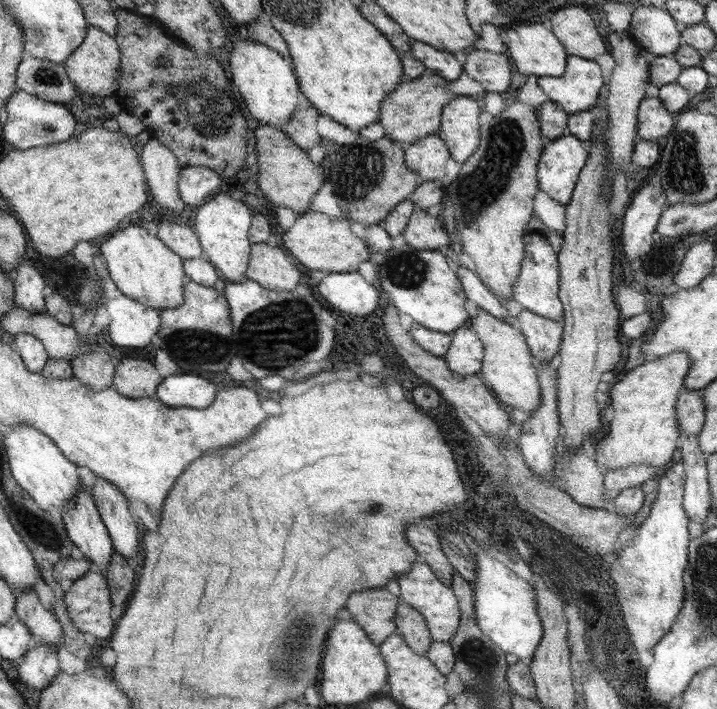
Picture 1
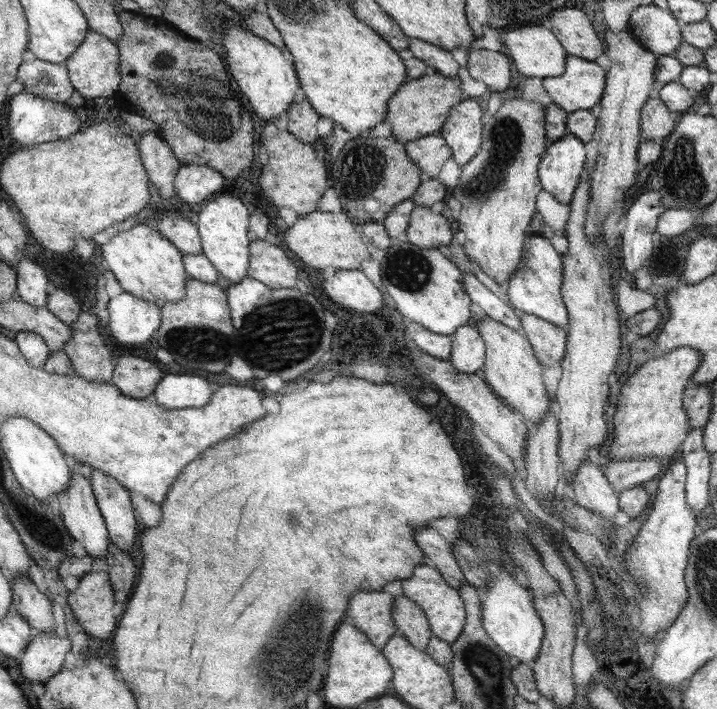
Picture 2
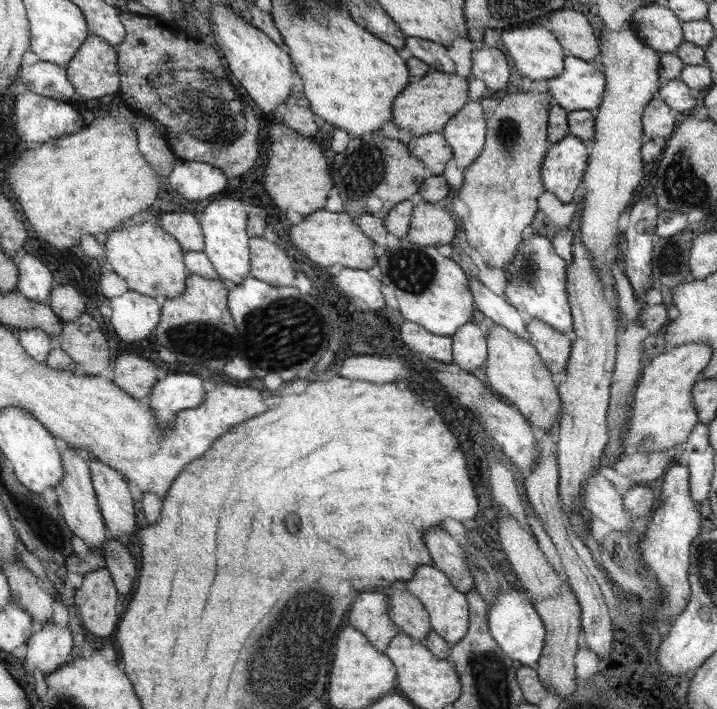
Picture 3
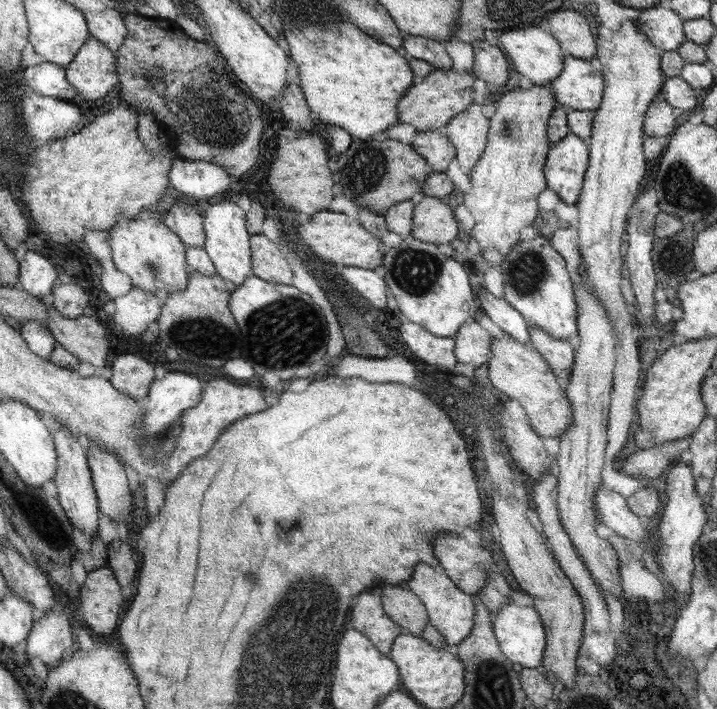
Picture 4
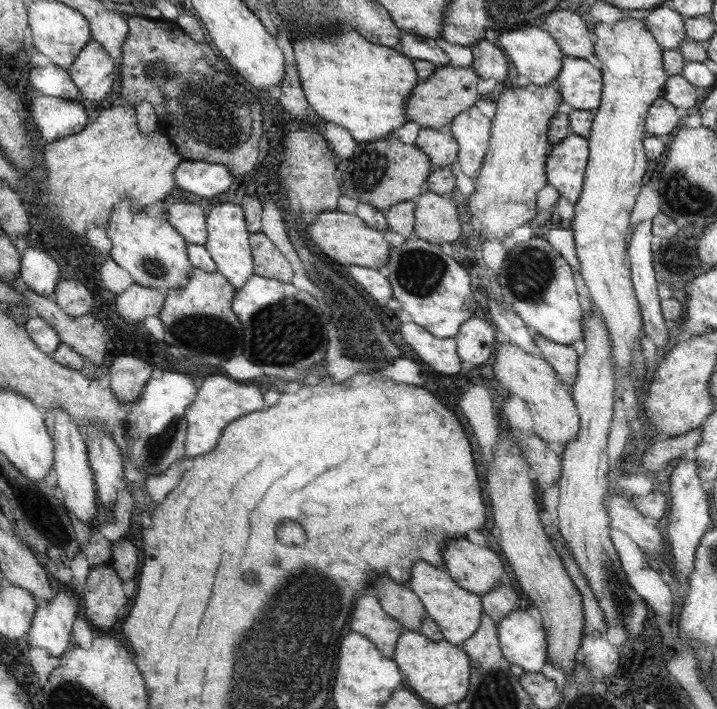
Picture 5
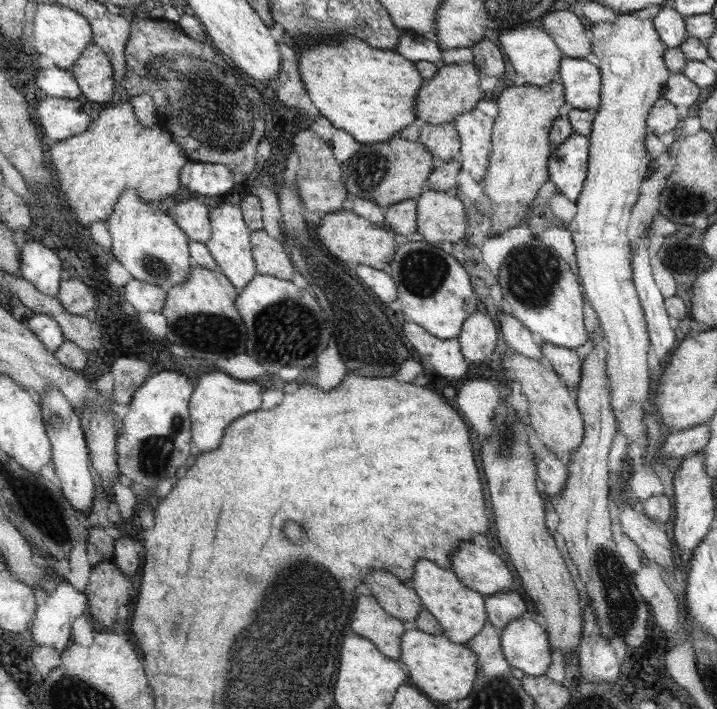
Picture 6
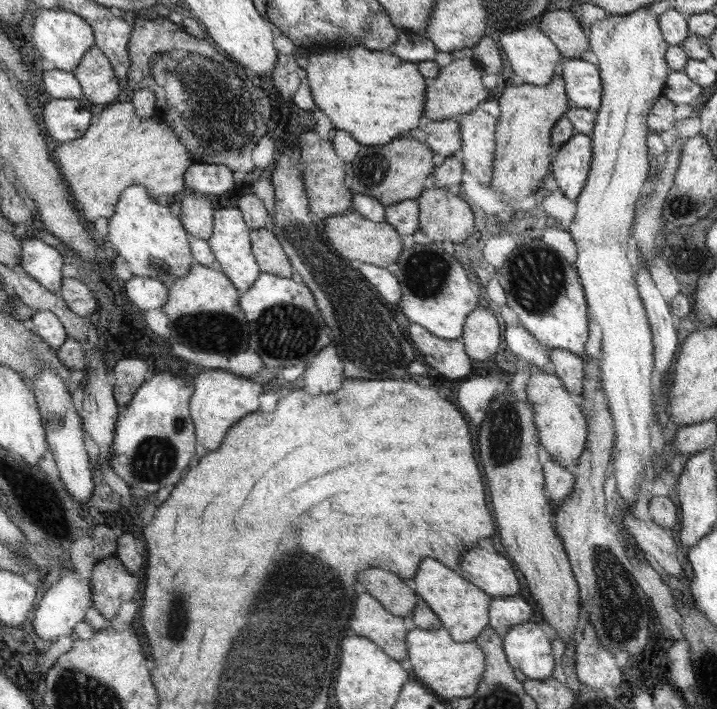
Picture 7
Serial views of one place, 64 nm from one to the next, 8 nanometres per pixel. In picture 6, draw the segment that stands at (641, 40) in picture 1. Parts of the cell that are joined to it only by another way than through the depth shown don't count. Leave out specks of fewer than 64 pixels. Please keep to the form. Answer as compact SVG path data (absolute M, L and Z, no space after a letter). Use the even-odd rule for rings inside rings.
M669 4L654 15L654 25L667 49L680 47L690 37L685 18Z

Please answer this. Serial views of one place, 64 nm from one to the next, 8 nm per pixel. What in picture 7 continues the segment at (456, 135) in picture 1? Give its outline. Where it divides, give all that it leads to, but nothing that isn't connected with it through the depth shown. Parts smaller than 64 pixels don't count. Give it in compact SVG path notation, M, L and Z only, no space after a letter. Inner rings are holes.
M482 109L469 112L458 118L461 125L460 160L464 168L480 180L490 184L494 177L497 138L494 136L496 118Z

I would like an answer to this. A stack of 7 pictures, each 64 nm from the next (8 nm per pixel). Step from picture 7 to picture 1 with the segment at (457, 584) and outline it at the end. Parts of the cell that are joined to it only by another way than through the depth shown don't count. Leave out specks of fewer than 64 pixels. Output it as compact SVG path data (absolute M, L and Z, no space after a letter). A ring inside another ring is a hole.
M420 560L413 564L409 573L400 575L396 579L400 585L400 602L417 609L422 617L425 617L433 641L449 643L457 634L463 619L460 601L450 585L446 585L438 578L429 564Z

